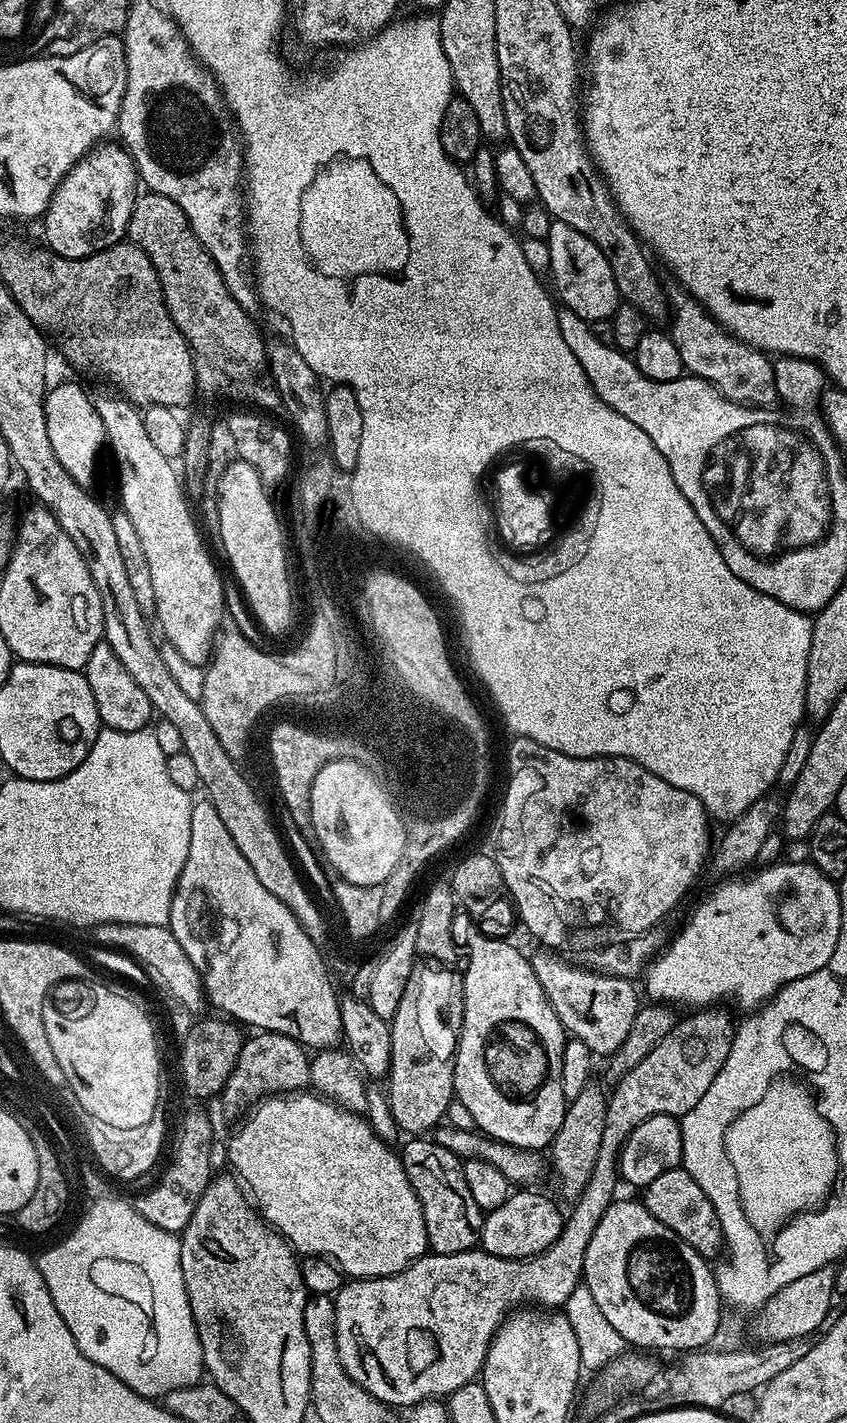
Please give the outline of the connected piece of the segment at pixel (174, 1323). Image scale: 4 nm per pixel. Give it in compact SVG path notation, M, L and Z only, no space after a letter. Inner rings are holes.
M96 1204L96 1208L92 1208L91 1216L84 1219L84 1224L80 1224L80 1232L76 1232L76 1236L72 1236L72 1240L68 1240L64 1248L56 1248L48 1252L48 1256L44 1256L44 1270L41 1274L46 1282L46 1290L50 1290L50 1298L54 1298L54 1306L58 1306L58 1314L62 1314L62 1322L66 1322L70 1334L74 1334L74 1342L78 1342L78 1350L82 1350L82 1354L86 1354L90 1362L98 1362L102 1370L110 1370L114 1378L130 1386L130 1390L134 1390L139 1396L163 1398L183 1388L193 1388L205 1379L202 1342L198 1338L198 1330L186 1294L186 1282L182 1274L180 1236L177 1233L162 1230L144 1216L136 1216L136 1212L132 1212L132 1208L127 1208L124 1204Z

